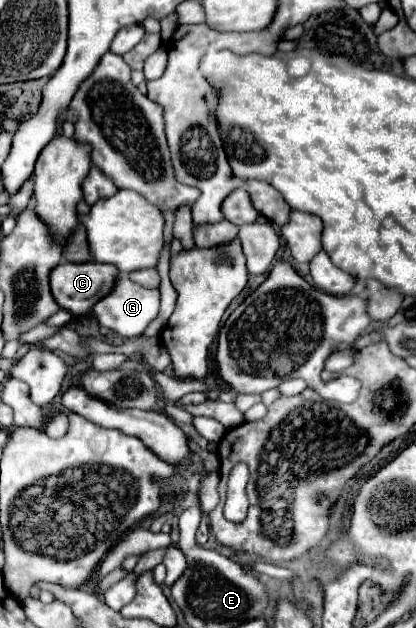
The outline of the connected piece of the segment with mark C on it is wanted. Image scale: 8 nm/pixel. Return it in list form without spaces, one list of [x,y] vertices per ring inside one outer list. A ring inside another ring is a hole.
[[[94,261],[86,263],[60,263],[50,271],[50,291],[54,301],[70,311],[72,315],[86,315],[100,297],[104,297],[104,289],[112,289],[112,281],[116,279],[118,271],[114,265],[100,265]]]

